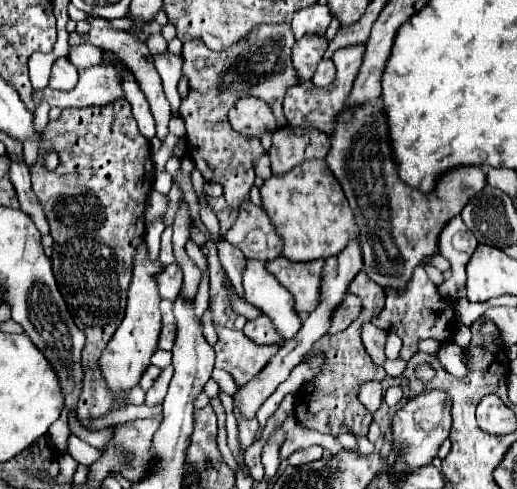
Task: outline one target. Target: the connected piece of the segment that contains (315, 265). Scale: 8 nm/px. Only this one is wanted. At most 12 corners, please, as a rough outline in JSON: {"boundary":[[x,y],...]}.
{"boundary":[[322,259],[290,263],[270,273],[294,295],[298,313],[318,307]]}

